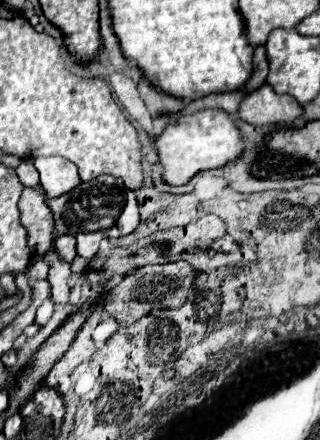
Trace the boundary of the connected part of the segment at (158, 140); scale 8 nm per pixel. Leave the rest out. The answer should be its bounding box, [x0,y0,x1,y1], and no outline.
[154,109,244,185]

